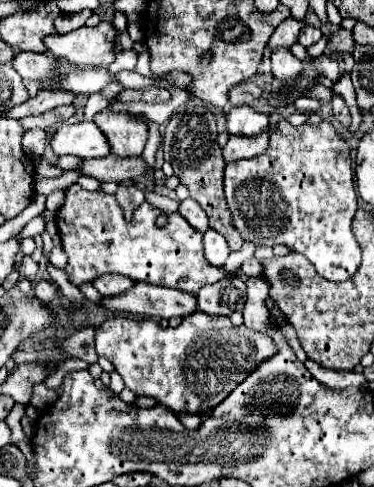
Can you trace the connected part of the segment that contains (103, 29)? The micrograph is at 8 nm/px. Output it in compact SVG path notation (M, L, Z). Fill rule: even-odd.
M99 22L93 28L79 28L69 34L47 36L45 44L55 58L65 58L77 66L107 68L115 60L115 28Z

